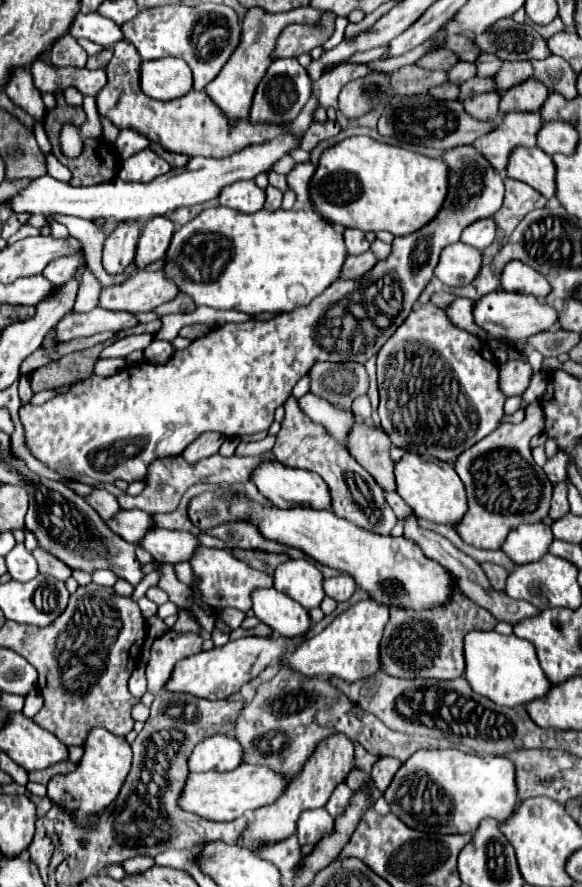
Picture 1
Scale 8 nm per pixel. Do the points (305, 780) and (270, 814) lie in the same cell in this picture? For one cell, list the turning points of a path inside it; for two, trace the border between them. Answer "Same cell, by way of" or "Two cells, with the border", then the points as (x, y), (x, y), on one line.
Same cell, by way of (292, 802)

